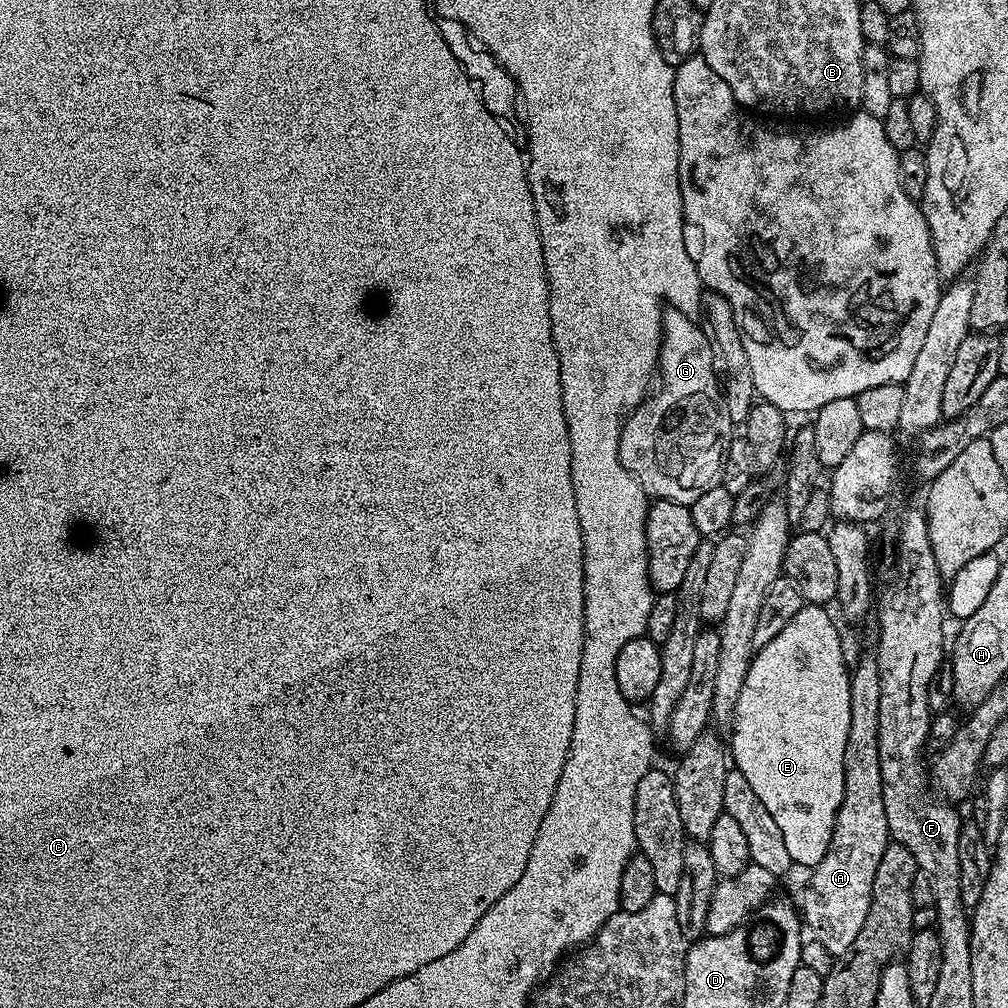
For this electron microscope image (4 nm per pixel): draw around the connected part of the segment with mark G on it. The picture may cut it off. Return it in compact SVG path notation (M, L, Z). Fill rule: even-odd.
M665 311L664 338L660 341L658 387L639 408L633 408L627 413L620 430L620 461L632 478L657 500L669 500L689 506L703 492L721 483L726 441L734 431L724 405L724 396L720 392L720 383L716 380L712 342L708 339L707 331L699 323L696 325L696 322L684 312Z

